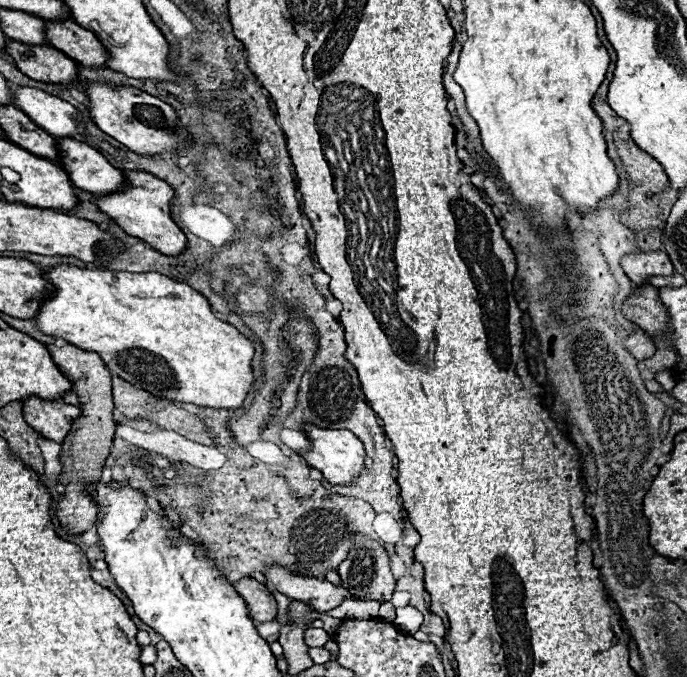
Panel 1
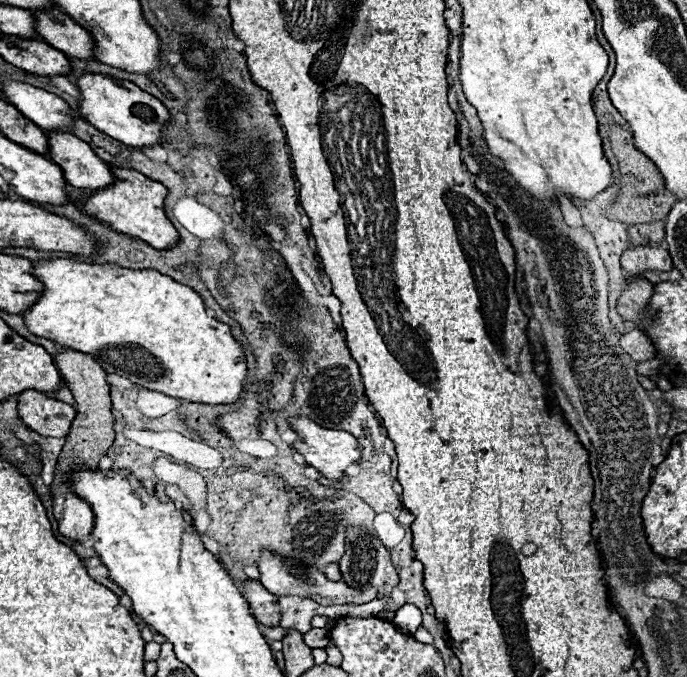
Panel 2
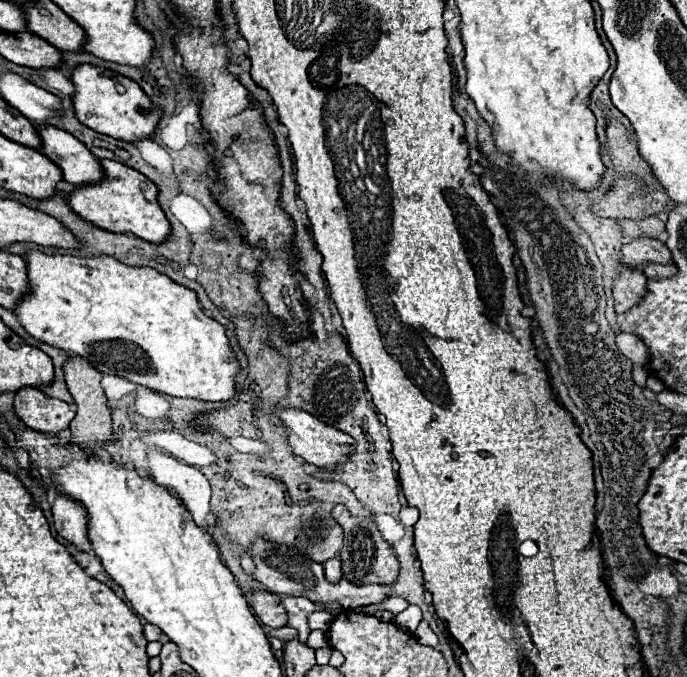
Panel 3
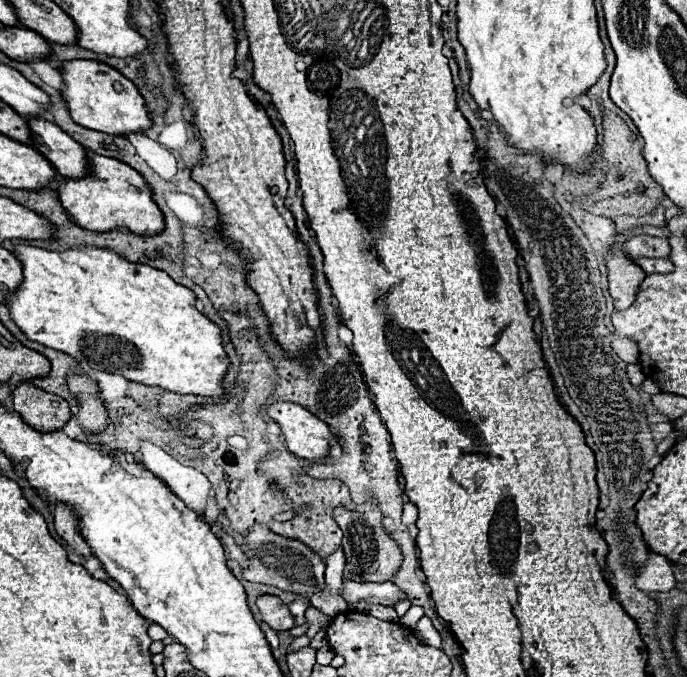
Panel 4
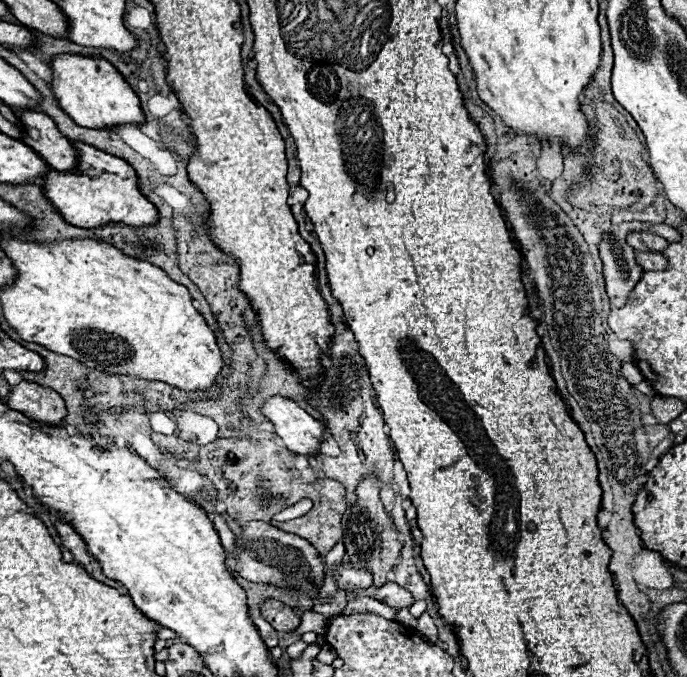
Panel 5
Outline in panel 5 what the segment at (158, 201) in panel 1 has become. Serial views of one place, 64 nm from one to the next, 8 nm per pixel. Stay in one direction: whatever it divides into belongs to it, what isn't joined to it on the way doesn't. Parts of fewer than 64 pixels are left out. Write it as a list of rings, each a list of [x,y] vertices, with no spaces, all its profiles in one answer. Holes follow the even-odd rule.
[[[74,142],[78,150],[78,168],[74,172],[50,170],[44,176],[44,192],[62,214],[62,218],[80,228],[98,228],[100,224],[122,222],[132,228],[146,228],[158,222],[158,210],[138,188],[138,176],[130,164],[108,156],[84,142]]]

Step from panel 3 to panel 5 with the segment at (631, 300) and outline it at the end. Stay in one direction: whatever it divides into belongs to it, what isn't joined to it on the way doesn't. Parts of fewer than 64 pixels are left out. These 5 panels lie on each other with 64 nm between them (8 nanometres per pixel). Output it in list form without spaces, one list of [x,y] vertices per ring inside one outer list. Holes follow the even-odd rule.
[[[624,222],[614,228],[612,238],[604,238],[600,242],[606,294],[616,308],[622,308],[628,302],[634,284],[640,282],[640,276],[644,272],[634,260],[634,250],[626,244],[626,234],[630,230],[642,230],[642,224]]]

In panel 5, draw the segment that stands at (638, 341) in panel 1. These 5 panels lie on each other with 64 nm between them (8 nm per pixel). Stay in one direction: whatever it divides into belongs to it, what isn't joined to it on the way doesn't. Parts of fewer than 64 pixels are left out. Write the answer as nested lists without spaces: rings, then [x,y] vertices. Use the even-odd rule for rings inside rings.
[[[612,338],[610,340],[610,352],[616,354],[622,362],[634,362],[634,348],[628,340],[618,340],[618,338]]]

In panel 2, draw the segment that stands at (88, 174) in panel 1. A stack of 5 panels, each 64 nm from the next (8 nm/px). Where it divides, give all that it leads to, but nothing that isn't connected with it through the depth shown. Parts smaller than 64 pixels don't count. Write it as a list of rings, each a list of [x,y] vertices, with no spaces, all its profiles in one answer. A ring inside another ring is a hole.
[[[46,132],[50,142],[50,158],[64,170],[68,184],[76,188],[104,190],[116,182],[110,166],[100,160],[88,144],[76,140],[68,132]]]

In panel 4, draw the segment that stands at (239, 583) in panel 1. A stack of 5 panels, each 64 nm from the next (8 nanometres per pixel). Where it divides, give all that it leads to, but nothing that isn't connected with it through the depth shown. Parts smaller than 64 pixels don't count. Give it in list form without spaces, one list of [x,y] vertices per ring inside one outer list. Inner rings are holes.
[[[262,594],[256,600],[256,606],[262,614],[262,620],[272,628],[272,630],[290,630],[294,628],[294,618],[288,610],[288,606],[278,598],[270,594]]]

